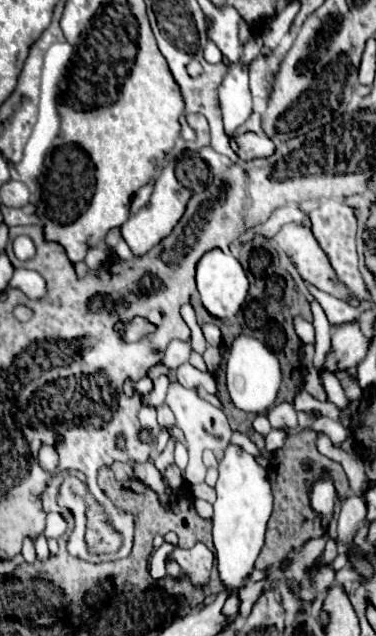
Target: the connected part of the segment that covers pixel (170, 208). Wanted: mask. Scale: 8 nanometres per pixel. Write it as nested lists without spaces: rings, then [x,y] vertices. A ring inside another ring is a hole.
[[[171,161],[163,171],[161,175],[157,177],[155,181],[155,189],[153,189],[153,195],[149,199],[149,203],[145,207],[141,207],[127,223],[121,225],[121,237],[125,239],[125,243],[129,245],[131,253],[137,255],[137,257],[143,257],[143,253],[147,253],[149,249],[153,249],[155,245],[159,245],[159,241],[163,241],[163,237],[167,237],[171,233],[171,229],[179,223],[179,219],[183,217],[185,213],[185,207],[187,207],[187,201],[191,197],[191,191],[183,189],[177,179],[175,179],[175,163]]]

